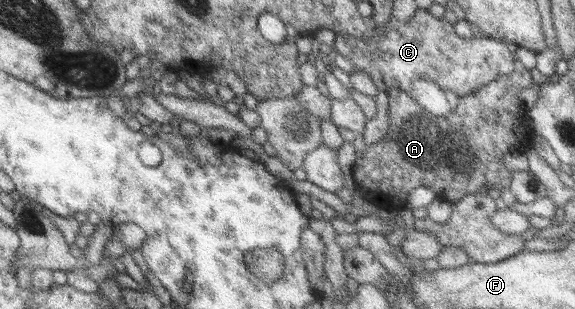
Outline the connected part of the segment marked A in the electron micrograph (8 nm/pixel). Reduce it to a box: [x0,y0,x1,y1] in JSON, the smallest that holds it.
[353,61,532,213]

